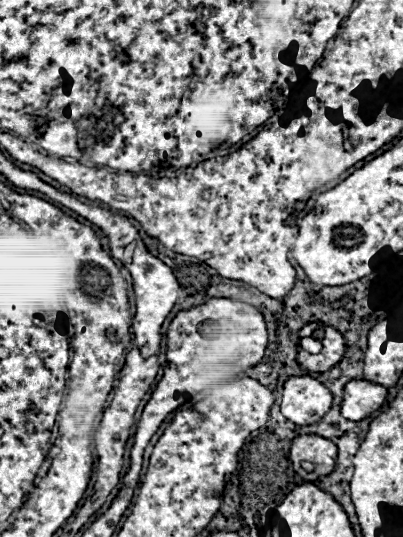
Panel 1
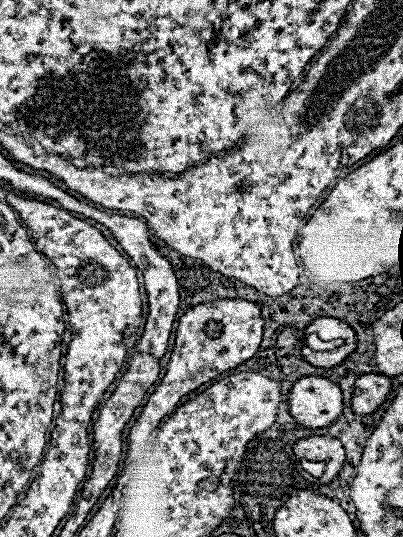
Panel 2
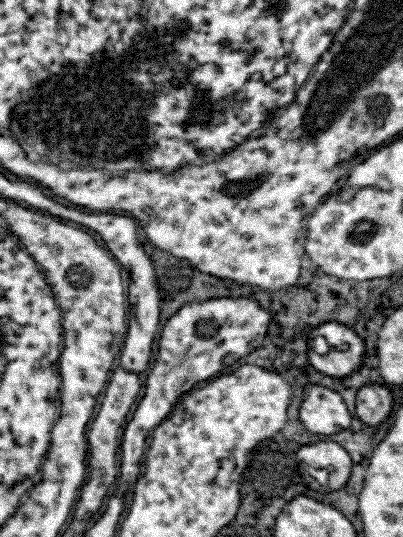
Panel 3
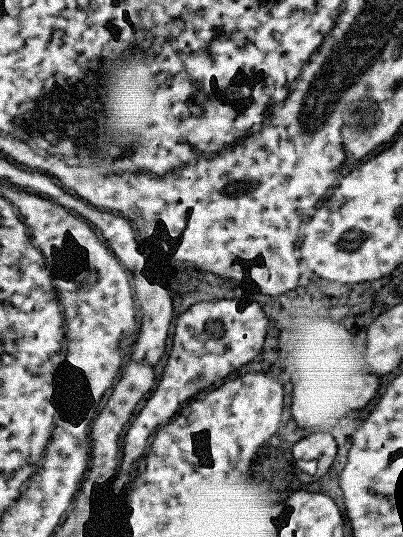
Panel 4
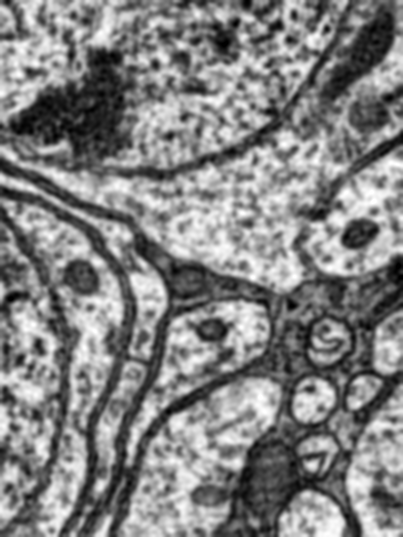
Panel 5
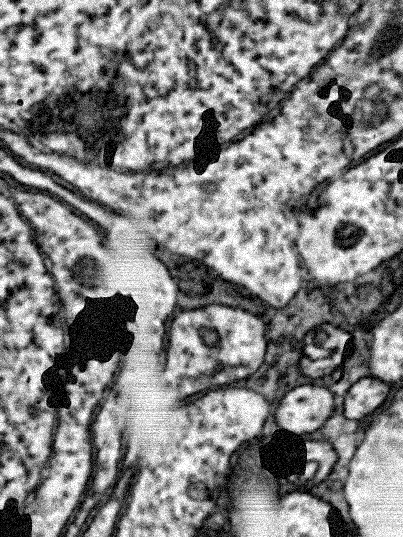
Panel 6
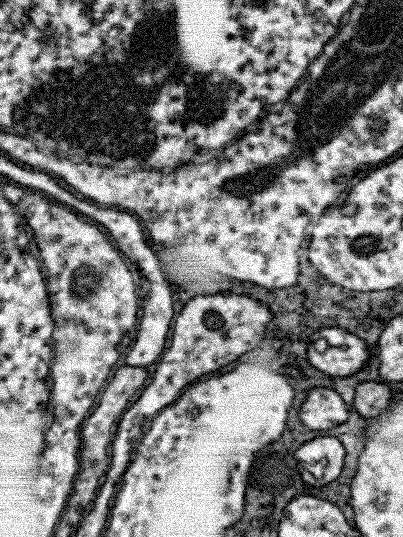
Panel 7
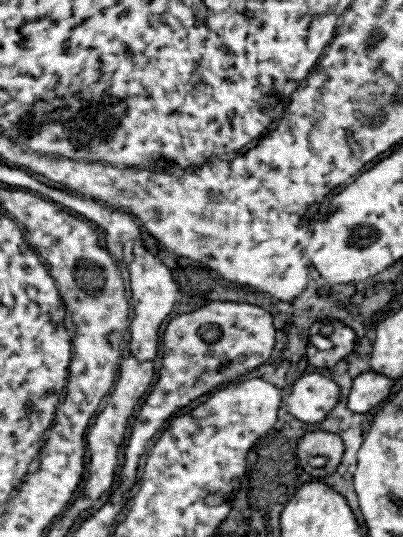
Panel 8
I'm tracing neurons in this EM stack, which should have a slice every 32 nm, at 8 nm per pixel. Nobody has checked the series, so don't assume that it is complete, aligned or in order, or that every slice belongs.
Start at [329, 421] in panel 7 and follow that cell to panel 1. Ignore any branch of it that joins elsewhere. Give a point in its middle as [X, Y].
[305, 400]

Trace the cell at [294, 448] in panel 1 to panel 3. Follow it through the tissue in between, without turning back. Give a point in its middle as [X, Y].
[328, 454]

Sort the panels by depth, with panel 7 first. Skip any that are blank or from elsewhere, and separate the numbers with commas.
7, 3, 4, 2, 5, 6, 8, 1

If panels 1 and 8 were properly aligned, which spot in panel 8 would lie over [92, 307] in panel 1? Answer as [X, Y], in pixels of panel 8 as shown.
[91, 308]

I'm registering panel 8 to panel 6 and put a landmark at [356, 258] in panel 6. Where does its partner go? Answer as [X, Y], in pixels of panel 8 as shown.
[372, 258]

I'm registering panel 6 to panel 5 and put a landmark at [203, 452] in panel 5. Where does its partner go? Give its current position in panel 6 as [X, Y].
[196, 449]

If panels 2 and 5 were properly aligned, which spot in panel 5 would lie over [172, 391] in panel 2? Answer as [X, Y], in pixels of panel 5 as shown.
[161, 397]

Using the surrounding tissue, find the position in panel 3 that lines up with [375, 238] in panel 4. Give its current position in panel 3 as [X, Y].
[387, 228]

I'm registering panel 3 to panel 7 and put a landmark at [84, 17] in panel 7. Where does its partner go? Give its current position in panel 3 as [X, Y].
[89, 11]

